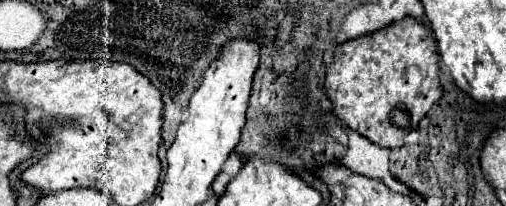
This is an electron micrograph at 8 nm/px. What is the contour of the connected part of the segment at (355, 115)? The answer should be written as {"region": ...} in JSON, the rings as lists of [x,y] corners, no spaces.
{"region":[[[411,16],[389,24],[387,28],[375,30],[373,34],[365,34],[365,38],[353,38],[343,42],[333,52],[333,64],[327,68],[325,76],[325,90],[335,106],[335,114],[353,130],[369,138],[371,142],[383,148],[397,148],[403,146],[405,136],[411,130],[417,130],[421,118],[441,102],[443,86],[439,78],[439,50],[433,30]]]}

